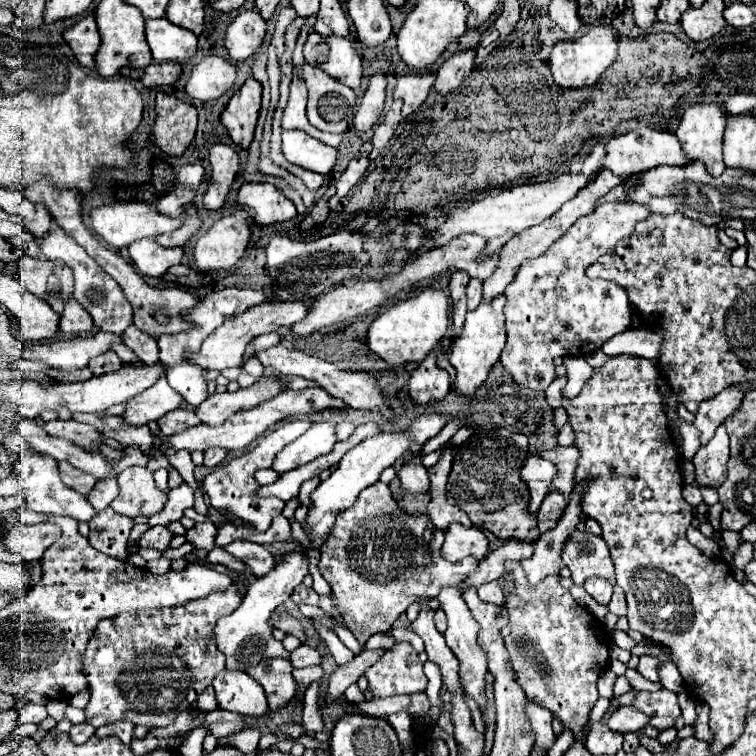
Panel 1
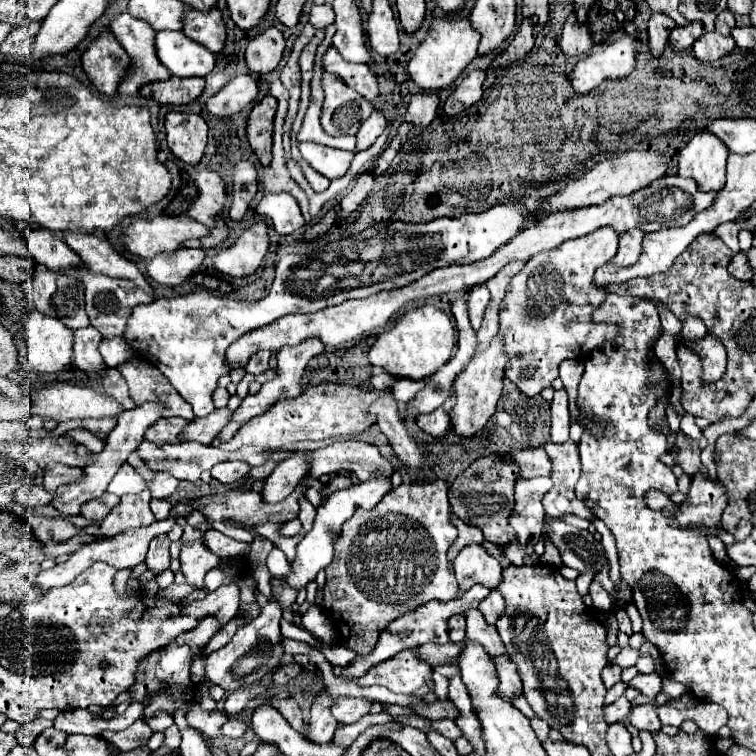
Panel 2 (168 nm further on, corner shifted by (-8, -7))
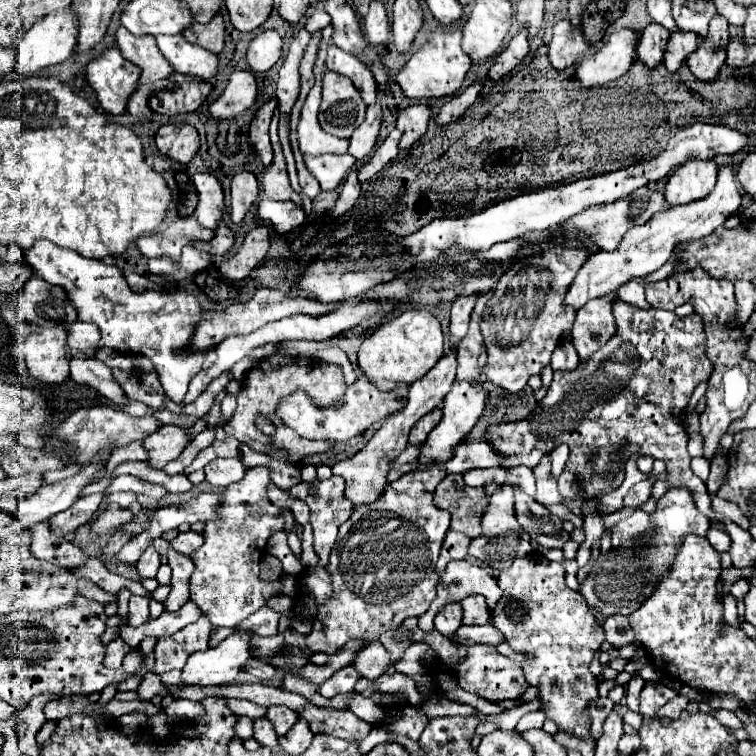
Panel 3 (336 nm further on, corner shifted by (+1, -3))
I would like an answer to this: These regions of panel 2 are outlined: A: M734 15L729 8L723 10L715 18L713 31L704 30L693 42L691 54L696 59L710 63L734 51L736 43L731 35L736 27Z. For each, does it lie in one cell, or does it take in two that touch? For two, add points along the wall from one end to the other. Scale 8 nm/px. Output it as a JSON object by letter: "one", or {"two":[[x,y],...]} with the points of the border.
{"A":"one"}

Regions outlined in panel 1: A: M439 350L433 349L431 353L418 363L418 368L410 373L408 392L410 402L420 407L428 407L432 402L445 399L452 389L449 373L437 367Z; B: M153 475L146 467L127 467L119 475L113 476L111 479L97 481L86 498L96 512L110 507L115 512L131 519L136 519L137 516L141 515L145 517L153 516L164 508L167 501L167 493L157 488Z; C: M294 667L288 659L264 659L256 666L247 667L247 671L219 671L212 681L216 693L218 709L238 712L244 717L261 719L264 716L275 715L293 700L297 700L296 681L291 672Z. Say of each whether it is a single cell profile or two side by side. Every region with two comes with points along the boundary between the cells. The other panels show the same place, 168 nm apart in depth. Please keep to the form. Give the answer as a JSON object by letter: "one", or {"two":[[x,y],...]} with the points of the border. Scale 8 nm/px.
{"A":"one","B":{"two":[[115,476],[118,493],[110,502],[110,506]]},"C":{"two":[[245,673],[248,673],[262,688],[271,714]]}}

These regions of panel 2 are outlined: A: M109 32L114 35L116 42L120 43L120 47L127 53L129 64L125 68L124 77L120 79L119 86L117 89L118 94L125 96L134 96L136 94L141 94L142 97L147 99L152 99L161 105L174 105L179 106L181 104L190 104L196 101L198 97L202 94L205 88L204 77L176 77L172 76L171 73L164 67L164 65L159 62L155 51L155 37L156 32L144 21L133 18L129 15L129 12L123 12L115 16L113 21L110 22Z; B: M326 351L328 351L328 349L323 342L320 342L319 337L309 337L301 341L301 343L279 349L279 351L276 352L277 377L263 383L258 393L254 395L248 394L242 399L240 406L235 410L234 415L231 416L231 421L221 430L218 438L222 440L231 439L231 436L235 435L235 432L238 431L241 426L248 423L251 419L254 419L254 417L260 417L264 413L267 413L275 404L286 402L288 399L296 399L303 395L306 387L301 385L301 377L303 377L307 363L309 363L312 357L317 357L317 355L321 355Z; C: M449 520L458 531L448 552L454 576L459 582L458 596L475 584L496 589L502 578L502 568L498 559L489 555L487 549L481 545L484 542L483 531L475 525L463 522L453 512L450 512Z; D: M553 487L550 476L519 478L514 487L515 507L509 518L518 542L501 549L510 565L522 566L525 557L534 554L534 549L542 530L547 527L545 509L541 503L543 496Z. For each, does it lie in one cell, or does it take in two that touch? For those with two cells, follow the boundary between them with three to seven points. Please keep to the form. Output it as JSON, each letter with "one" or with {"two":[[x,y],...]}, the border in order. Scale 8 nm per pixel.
{"A":{"two":[[171,76],[162,80],[146,82],[138,92]]},"B":"one","C":{"two":[[480,544],[477,542],[468,543],[452,561]]},"D":"one"}

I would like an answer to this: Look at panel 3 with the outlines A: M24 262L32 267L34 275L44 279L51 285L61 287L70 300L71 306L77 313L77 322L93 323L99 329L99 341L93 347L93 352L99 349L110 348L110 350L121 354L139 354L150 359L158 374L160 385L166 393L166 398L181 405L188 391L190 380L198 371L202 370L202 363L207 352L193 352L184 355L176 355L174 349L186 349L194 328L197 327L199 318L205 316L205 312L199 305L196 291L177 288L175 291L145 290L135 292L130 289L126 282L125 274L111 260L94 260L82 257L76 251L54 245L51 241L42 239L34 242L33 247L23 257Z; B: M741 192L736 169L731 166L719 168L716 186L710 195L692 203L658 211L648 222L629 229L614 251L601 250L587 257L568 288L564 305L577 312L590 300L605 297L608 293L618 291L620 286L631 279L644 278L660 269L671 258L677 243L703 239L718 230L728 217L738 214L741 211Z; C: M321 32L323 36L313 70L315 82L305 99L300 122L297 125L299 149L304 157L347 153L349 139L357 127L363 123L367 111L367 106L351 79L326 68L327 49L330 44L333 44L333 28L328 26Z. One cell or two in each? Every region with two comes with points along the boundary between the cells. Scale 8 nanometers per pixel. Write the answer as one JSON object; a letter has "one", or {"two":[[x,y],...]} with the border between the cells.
{"A":"one","B":"one","C":{"two":[[327,68],[322,74],[321,98],[317,118],[323,130],[348,139]]}}

